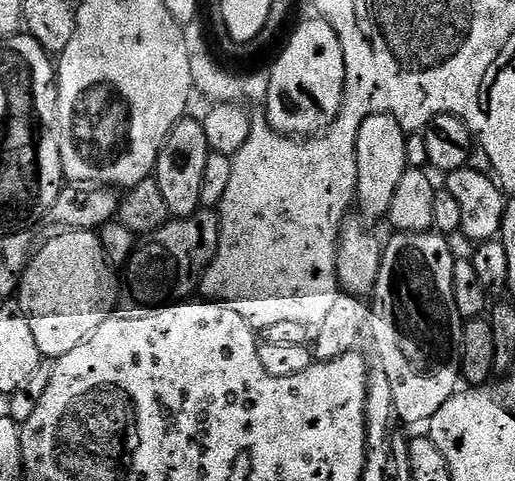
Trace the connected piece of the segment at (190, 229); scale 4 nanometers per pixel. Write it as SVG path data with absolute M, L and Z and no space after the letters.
M202 207L190 217L178 217L170 219L163 227L159 227L154 233L144 234L134 244L133 253L129 256L129 262L123 267L123 293L134 301L134 306L146 309L155 309L159 305L172 305L178 301L192 298L198 292L199 282L205 276L206 267L212 263L213 256L217 254L219 243L219 231L221 223L218 214L212 208Z

